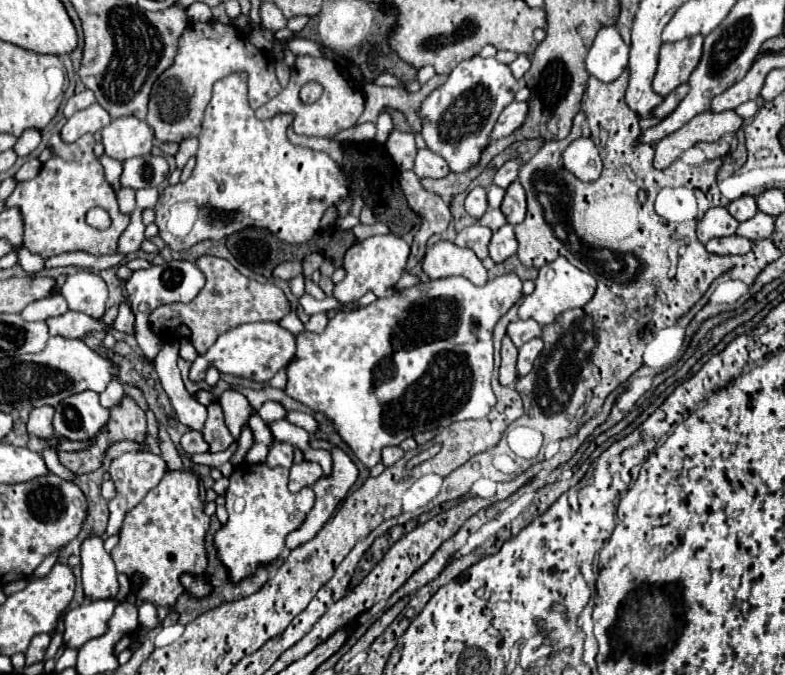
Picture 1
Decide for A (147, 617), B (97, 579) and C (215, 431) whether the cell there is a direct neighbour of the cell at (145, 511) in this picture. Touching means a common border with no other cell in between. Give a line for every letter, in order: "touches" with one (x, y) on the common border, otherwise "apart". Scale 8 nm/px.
A: touches (148, 601)
B: touches (113, 562)
C: apart

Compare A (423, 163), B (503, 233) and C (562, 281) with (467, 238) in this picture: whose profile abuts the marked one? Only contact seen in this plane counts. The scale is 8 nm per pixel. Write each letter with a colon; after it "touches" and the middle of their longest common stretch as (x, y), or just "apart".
A: apart
B: touches (488, 244)
C: apart

